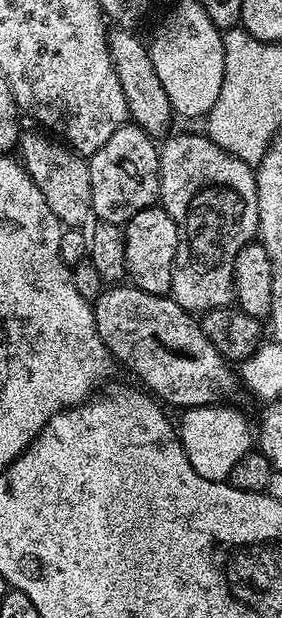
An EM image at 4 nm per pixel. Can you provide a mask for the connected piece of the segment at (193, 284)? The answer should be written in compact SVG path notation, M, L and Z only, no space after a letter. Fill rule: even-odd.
M177 133L166 136L160 142L159 152L161 155L161 196L159 198L160 208L171 215L171 219L177 224L177 258L173 264L173 287L171 297L193 315L204 315L208 309L218 309L224 305L229 305L234 300L233 272L237 266L237 256L249 245L254 244L258 236L258 225L260 223L259 211L257 210L257 193L255 173L245 162L235 159L230 153L225 153L214 141L210 141L208 136L197 133Z

